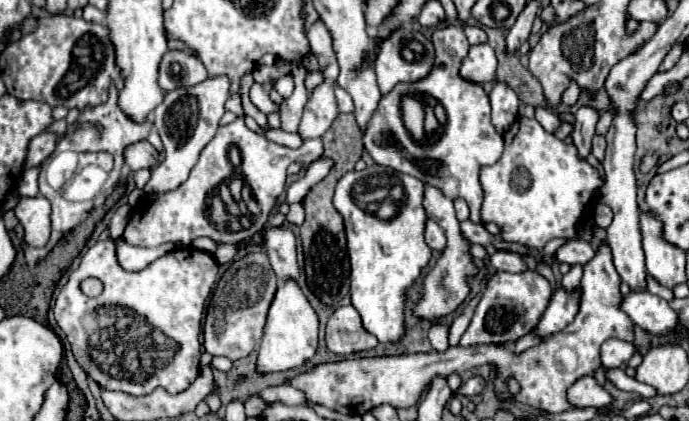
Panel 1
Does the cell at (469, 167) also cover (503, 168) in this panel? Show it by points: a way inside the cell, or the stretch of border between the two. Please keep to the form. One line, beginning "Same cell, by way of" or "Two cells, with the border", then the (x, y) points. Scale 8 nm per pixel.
Two cells, with the border (484, 223), (480, 215), (483, 191), (479, 174), (481, 168), (495, 164), (503, 155), (503, 135)

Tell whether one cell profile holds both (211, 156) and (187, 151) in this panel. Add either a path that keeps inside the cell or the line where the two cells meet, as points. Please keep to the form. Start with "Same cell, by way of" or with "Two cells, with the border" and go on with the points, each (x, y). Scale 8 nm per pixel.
Two cells, with the border (153, 194), (162, 194), (169, 192), (169, 190), (174, 190), (187, 180), (193, 166), (198, 162), (201, 152), (213, 139), (220, 125)

